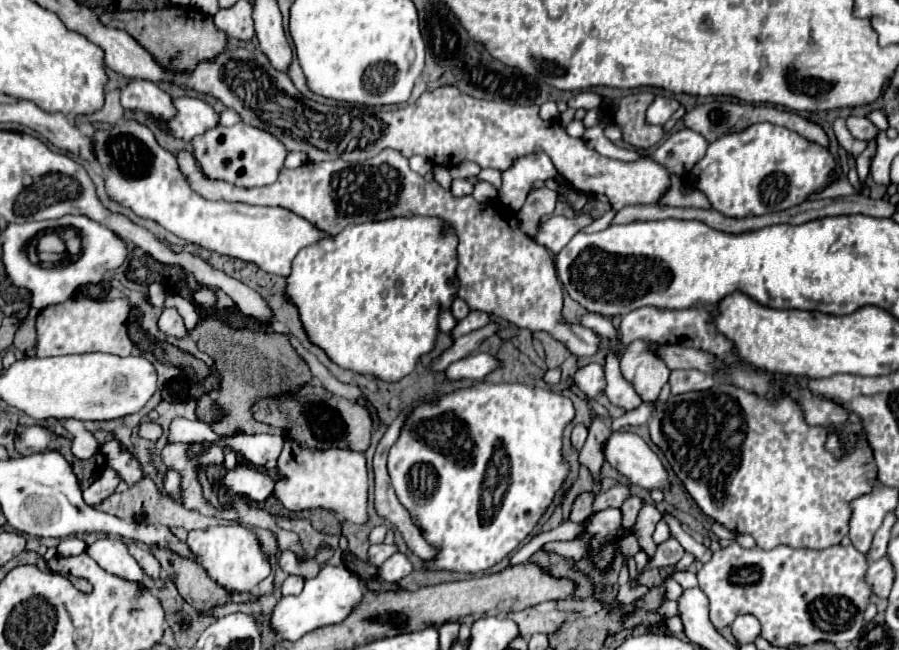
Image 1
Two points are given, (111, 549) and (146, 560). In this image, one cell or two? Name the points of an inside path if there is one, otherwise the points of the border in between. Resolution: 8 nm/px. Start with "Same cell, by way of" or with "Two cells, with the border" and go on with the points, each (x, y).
Two cells, with the border (127, 542), (128, 551), (144, 570), (148, 580)

